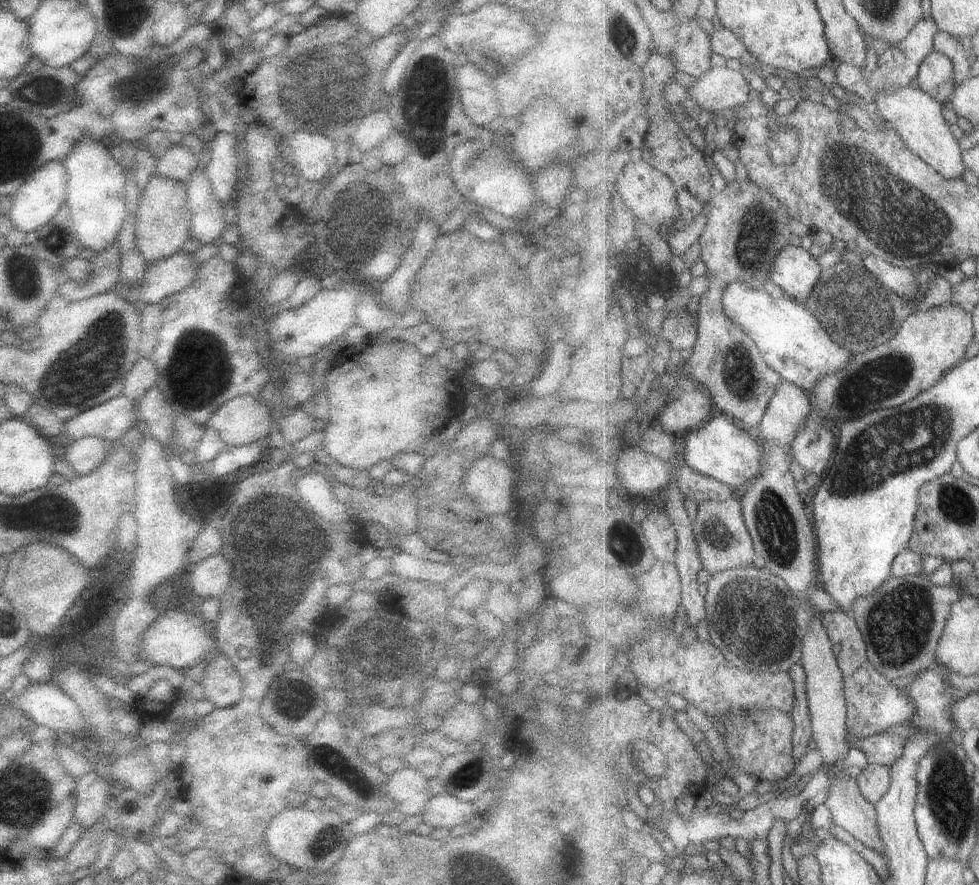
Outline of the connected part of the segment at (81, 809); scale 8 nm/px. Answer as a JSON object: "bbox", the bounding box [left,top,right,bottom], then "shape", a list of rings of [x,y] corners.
{"bbox":[74,770,109,830],"shape":[[[87,770],[87,774],[75,777],[74,822],[81,830],[93,828],[97,820],[103,818],[109,801],[109,785],[98,772]]]}

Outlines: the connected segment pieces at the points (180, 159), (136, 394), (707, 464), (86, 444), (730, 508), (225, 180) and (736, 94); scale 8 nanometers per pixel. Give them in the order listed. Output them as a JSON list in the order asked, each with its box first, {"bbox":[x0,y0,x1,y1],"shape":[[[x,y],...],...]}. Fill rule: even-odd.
[{"bbox":[154,142,197,184],"shape":[[[181,142],[170,143],[169,148],[163,150],[163,154],[159,156],[154,174],[165,176],[165,178],[173,178],[173,180],[179,180],[187,184],[191,174],[197,168],[197,164],[196,152],[192,152],[189,147],[183,146]]]},{"bbox":[122,356,157,404],"shape":[[[138,356],[129,374],[125,377],[122,393],[134,400],[135,404],[157,380],[157,367],[151,358]]]},{"bbox":[680,410,765,489],"shape":[[[715,410],[707,422],[680,437],[681,455],[683,464],[691,466],[693,470],[705,474],[711,478],[717,479],[734,489],[743,486],[747,480],[751,482],[751,478],[765,466],[761,466],[761,440],[756,438],[754,431],[743,430],[737,426],[737,421],[727,413]]]},{"bbox":[62,435,109,476],"shape":[[[87,435],[71,441],[67,450],[63,450],[62,457],[76,476],[85,476],[107,458],[109,446],[107,440]]]},{"bbox":[693,496,756,576],"shape":[[[735,496],[729,501],[708,500],[698,504],[698,513],[693,521],[693,530],[695,530],[703,568],[711,576],[722,570],[751,566],[755,560],[756,546],[752,534],[749,534],[749,530],[745,526],[741,506],[739,496]]]},{"bbox":[206,132,236,205],"shape":[[[217,132],[211,143],[210,161],[206,173],[219,204],[233,205],[233,190],[236,186],[236,142],[231,132]]]},{"bbox":[688,65,752,115],"shape":[[[726,65],[711,67],[707,74],[697,79],[688,89],[688,96],[703,110],[721,115],[723,110],[737,109],[749,102],[752,96],[751,84],[741,74]]]}]

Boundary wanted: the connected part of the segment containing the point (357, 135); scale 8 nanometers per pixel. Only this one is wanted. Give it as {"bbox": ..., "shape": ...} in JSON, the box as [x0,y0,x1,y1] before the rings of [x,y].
{"bbox":[352,109,393,153],"shape":[[[385,109],[370,112],[360,120],[352,136],[352,142],[365,153],[371,148],[378,147],[393,127]]]}

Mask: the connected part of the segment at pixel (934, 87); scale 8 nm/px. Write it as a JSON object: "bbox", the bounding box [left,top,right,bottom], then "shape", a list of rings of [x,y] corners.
{"bbox":[916,50,956,104],"shape":[[[935,50],[924,59],[916,78],[919,88],[942,104],[951,100],[956,90],[953,62],[945,54]]]}

